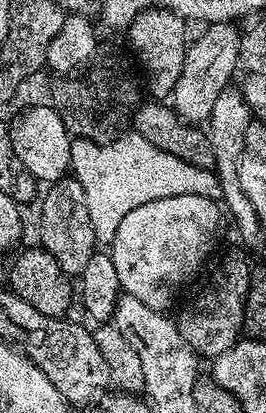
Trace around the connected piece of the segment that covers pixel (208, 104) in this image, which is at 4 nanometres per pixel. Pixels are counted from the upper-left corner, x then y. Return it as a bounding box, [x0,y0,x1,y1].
[172,22,240,125]

